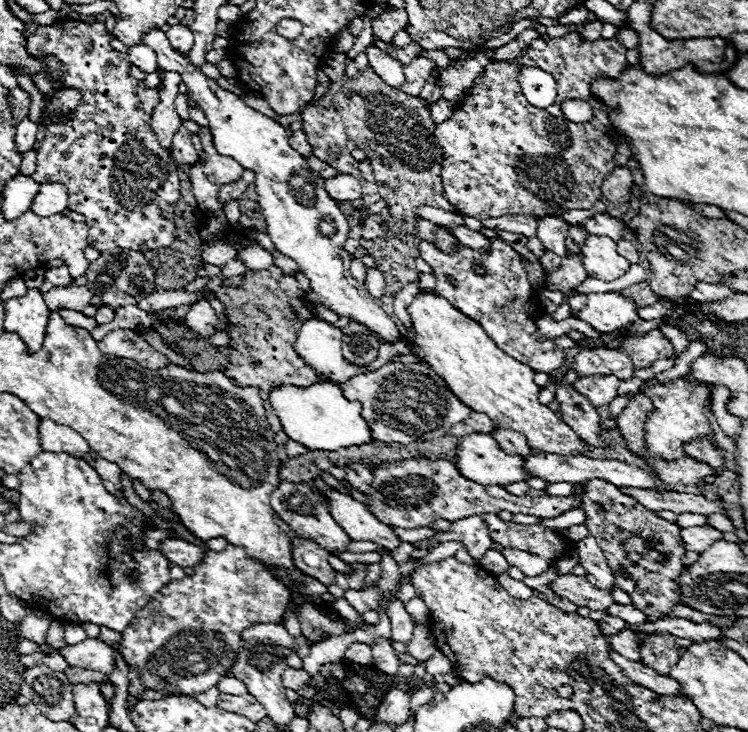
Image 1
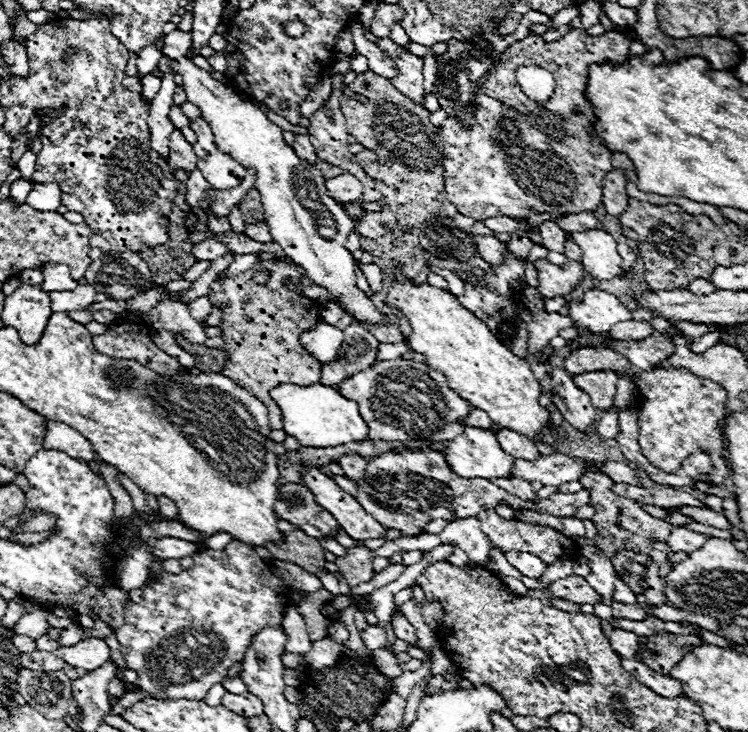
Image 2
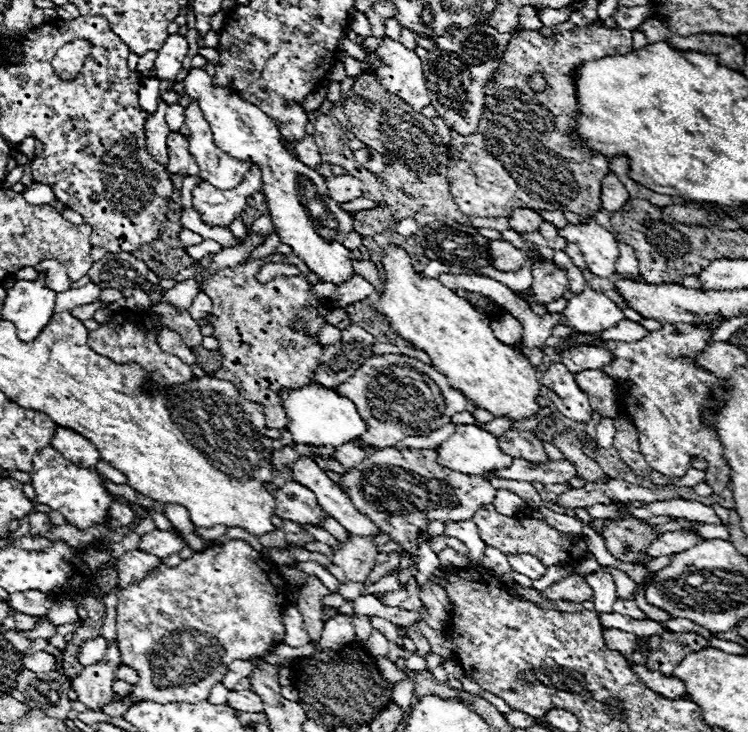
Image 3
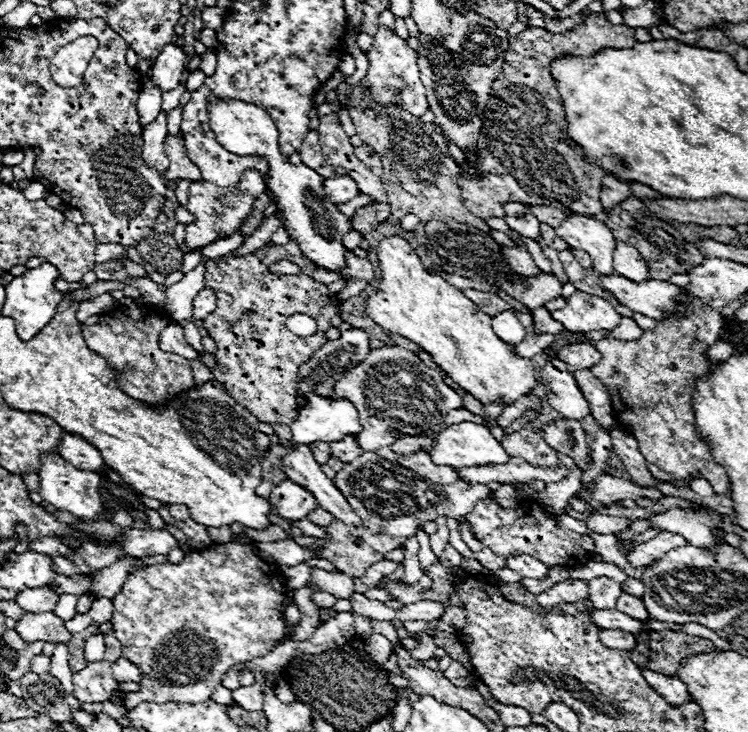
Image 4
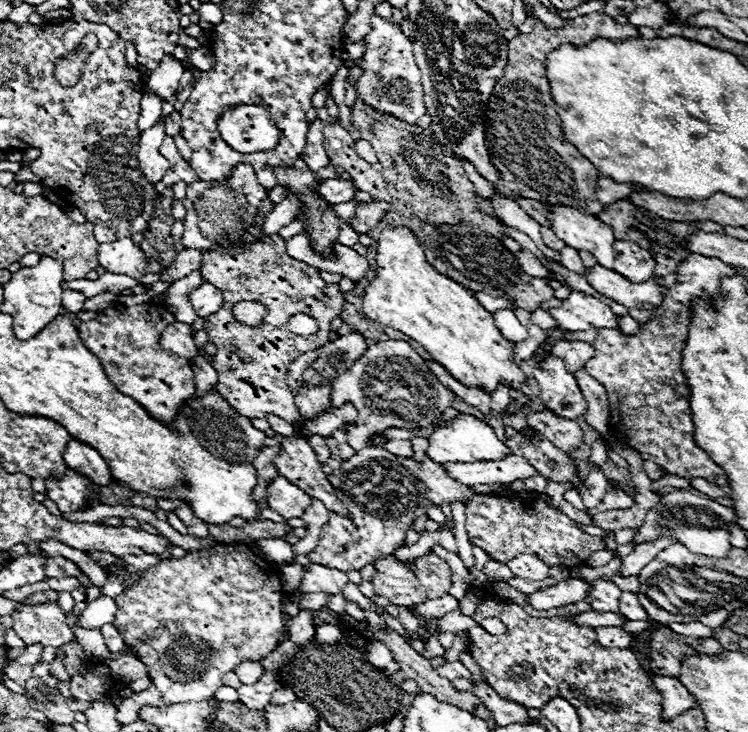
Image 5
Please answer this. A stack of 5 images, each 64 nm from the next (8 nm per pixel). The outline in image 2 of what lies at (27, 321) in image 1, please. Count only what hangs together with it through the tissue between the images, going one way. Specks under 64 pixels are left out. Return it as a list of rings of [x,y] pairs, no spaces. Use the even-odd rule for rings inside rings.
[[[22,284],[14,294],[6,296],[2,322],[4,326],[16,328],[24,344],[34,346],[40,342],[50,314],[48,292],[44,292],[40,286]]]

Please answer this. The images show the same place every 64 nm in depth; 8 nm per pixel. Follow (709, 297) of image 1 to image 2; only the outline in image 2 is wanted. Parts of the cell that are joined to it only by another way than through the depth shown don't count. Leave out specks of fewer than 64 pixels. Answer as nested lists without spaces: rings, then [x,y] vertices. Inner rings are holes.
[[[696,278],[694,282],[690,282],[690,292],[692,292],[692,294],[696,294],[696,296],[706,296],[706,294],[716,292],[716,288],[714,288],[708,280]]]

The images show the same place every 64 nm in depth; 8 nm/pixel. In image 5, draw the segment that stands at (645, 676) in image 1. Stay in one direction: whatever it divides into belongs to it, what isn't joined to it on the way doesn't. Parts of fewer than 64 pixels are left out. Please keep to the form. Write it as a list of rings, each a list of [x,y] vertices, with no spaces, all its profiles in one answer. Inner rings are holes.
[[[652,674],[652,682],[656,684],[658,692],[664,698],[662,704],[664,704],[666,716],[674,716],[674,714],[686,712],[696,706],[696,700],[692,698],[688,688],[684,688],[684,684],[678,678],[666,678],[666,676]]]

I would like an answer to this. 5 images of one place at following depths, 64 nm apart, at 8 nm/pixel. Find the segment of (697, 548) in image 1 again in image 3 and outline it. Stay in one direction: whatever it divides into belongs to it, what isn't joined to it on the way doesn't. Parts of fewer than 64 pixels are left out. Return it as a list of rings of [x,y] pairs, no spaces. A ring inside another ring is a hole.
[[[666,532],[662,534],[660,540],[656,540],[650,550],[648,556],[656,558],[656,556],[664,556],[664,554],[676,554],[676,552],[684,552],[684,548],[692,548],[696,546],[700,540],[694,534],[688,532]]]

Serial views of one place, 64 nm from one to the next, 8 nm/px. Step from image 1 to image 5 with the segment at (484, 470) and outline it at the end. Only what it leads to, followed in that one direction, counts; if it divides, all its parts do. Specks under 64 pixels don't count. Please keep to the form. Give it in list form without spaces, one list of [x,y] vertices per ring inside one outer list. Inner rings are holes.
[[[460,414],[448,426],[438,428],[428,438],[428,444],[430,446],[428,446],[426,454],[436,464],[444,464],[444,462],[464,462],[466,464],[466,462],[484,462],[484,460],[504,460],[510,454],[506,444],[496,438],[492,428],[484,420],[478,420],[470,414]]]

